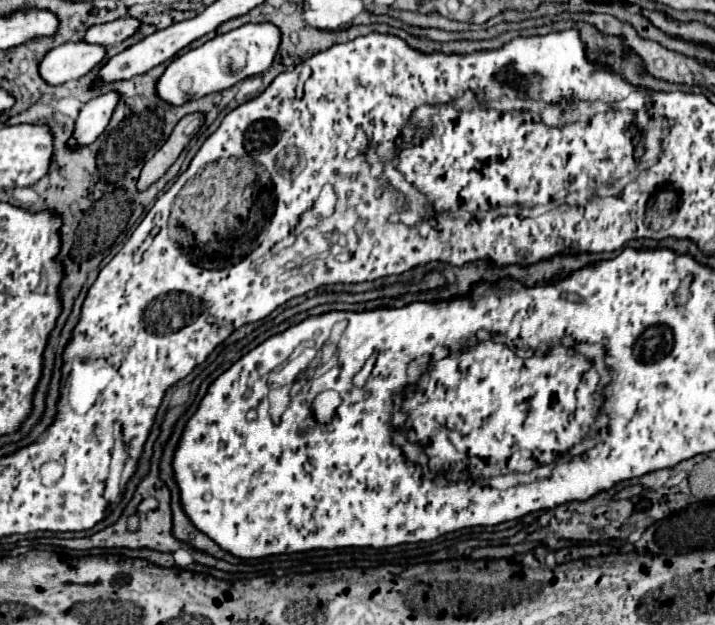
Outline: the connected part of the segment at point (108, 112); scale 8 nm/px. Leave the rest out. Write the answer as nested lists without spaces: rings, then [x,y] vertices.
[[[111,90],[107,94],[101,94],[97,98],[89,100],[79,112],[79,118],[75,122],[75,134],[69,140],[69,144],[87,146],[89,142],[93,142],[107,128],[119,98],[121,98],[121,94]]]

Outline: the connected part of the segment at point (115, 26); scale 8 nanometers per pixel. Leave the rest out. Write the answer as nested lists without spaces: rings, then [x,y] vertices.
[[[127,16],[115,22],[107,22],[107,24],[97,24],[91,26],[85,34],[85,42],[93,42],[93,44],[105,44],[105,46],[113,46],[117,42],[127,40],[129,36],[133,36],[137,30],[141,28],[141,20]]]

